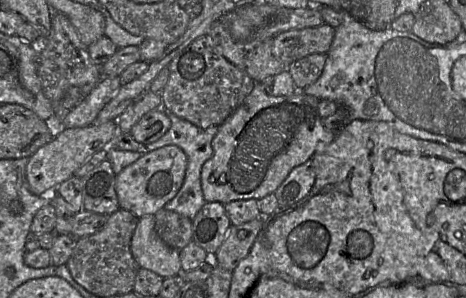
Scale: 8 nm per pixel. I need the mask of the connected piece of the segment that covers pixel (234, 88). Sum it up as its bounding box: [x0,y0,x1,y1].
[162,35,255,128]

